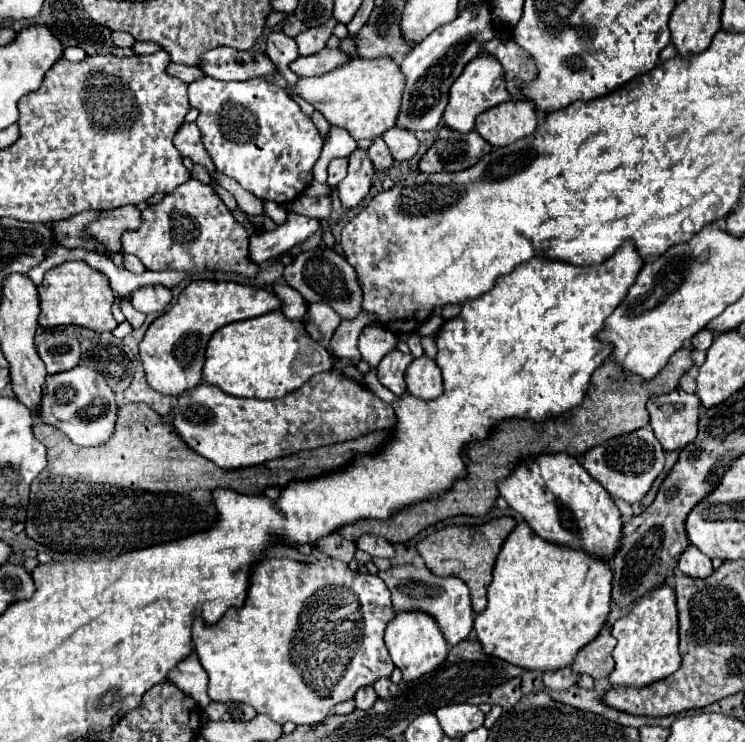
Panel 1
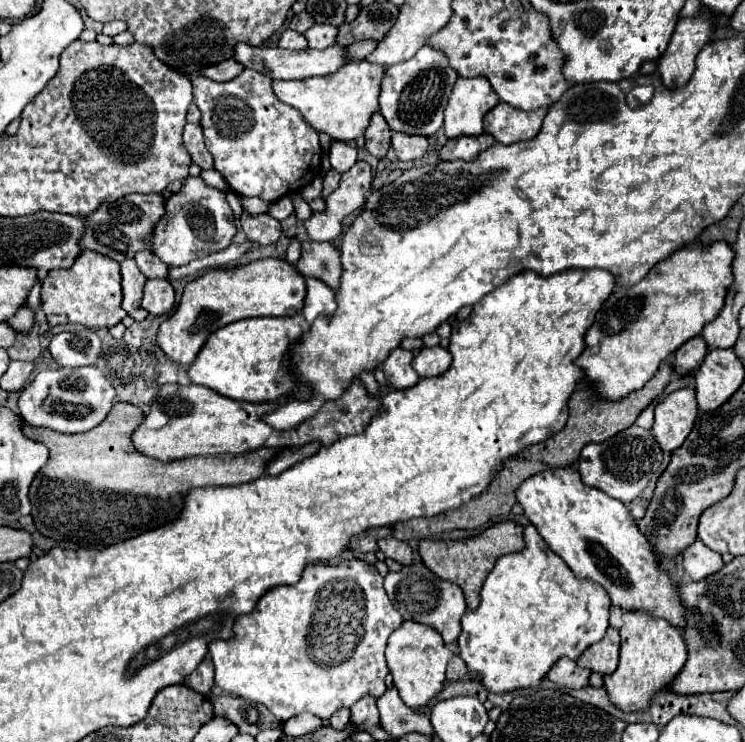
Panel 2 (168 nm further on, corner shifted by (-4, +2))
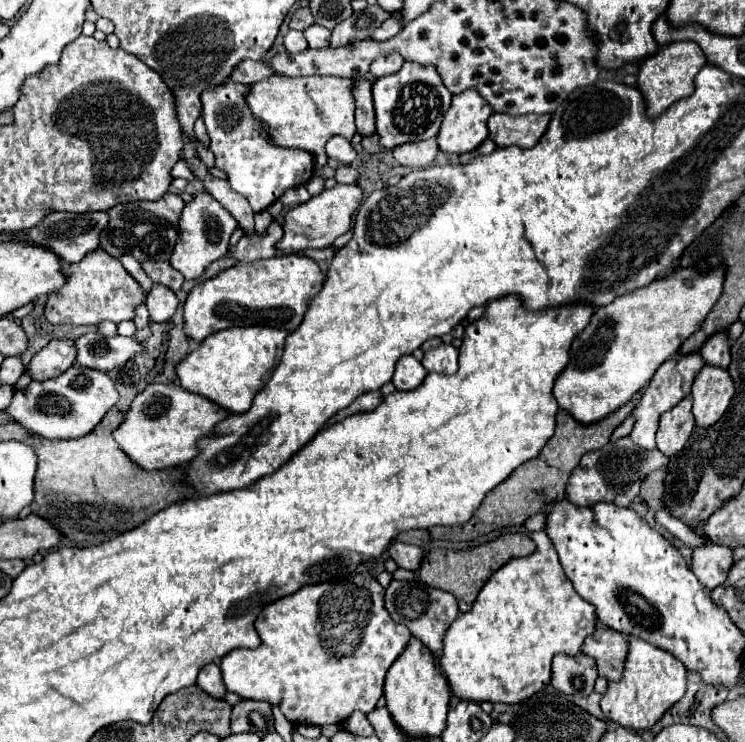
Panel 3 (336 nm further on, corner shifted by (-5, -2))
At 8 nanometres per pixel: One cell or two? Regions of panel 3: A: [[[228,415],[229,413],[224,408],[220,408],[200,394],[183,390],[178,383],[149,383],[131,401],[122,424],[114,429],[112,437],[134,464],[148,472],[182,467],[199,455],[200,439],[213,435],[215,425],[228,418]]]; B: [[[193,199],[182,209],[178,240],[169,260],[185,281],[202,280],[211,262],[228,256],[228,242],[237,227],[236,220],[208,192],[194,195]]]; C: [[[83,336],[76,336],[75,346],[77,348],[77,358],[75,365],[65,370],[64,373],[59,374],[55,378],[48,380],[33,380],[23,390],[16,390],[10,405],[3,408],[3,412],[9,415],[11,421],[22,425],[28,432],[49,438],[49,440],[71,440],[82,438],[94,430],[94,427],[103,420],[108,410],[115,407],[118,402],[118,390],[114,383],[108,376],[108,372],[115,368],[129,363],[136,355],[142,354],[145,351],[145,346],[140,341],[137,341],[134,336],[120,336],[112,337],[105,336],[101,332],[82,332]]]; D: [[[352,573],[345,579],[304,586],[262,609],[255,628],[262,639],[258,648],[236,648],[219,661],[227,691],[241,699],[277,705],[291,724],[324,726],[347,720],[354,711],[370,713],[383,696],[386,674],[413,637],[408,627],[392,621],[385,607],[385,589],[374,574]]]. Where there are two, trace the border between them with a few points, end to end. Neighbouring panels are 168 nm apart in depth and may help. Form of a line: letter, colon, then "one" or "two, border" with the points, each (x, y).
A: one
B: one
C: two, border (75, 365), (84, 365), (107, 373)
D: one

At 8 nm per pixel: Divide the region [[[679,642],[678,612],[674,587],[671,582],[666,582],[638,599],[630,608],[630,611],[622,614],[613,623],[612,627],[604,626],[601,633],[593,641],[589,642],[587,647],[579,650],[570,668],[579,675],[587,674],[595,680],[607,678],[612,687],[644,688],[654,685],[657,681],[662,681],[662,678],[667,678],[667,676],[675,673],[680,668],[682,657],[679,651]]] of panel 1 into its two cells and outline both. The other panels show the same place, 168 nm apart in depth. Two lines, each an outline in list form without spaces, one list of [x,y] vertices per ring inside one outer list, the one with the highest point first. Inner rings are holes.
[[[671,582],[663,583],[638,599],[628,613],[622,614],[613,623],[610,630],[617,639],[612,652],[614,669],[607,678],[612,687],[644,688],[662,681],[662,678],[667,678],[680,668],[678,612]]]
[[[604,626],[601,633],[589,642],[587,647],[579,650],[573,664],[573,672],[579,675],[587,674],[596,679],[608,678],[614,669],[612,652],[617,644],[617,639],[612,636],[610,627]]]

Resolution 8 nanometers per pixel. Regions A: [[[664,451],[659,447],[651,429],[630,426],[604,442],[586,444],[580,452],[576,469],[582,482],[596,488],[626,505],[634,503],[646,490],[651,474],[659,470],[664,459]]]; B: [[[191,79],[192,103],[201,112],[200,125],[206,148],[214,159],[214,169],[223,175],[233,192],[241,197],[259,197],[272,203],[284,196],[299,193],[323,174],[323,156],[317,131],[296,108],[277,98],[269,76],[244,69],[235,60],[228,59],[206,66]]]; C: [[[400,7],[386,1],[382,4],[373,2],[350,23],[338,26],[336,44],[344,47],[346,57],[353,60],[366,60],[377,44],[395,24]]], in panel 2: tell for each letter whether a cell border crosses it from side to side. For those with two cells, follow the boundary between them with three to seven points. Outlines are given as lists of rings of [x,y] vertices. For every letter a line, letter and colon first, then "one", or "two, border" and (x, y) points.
A: one
B: two, border (244, 69), (226, 80), (215, 80), (199, 74)
C: two, border (377, 43), (373, 39), (362, 39), (353, 41), (344, 47)

